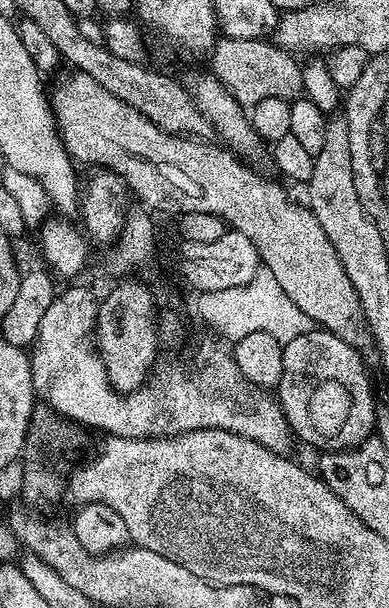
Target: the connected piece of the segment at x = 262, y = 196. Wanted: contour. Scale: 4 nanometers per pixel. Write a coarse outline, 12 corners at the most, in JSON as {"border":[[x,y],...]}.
{"border":[[75,69],[49,91],[75,163],[150,212],[244,232],[317,327],[360,296],[305,205],[229,149],[160,129]]}

